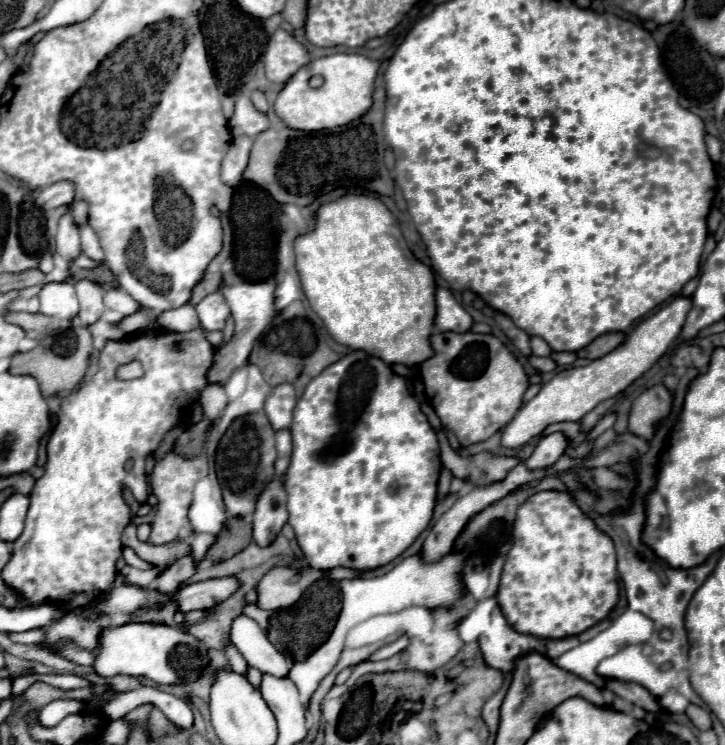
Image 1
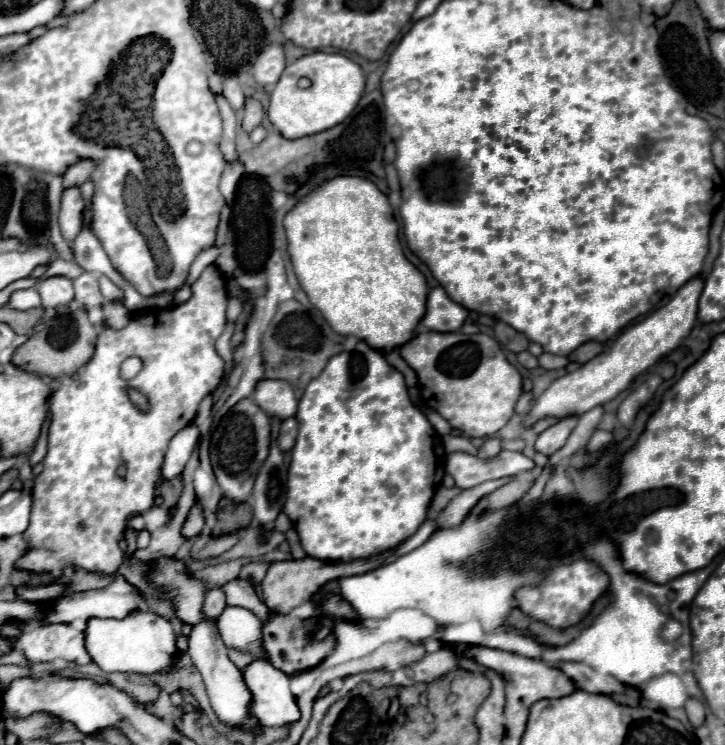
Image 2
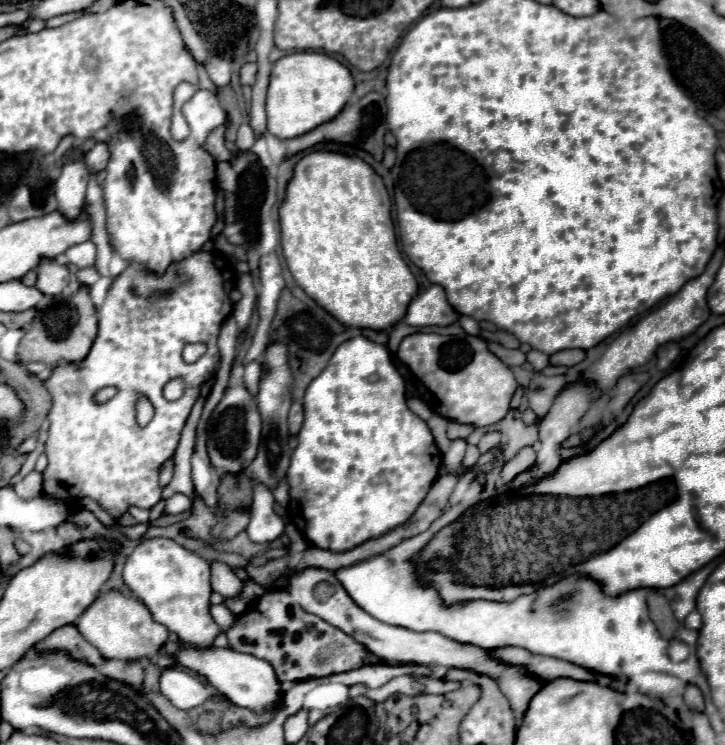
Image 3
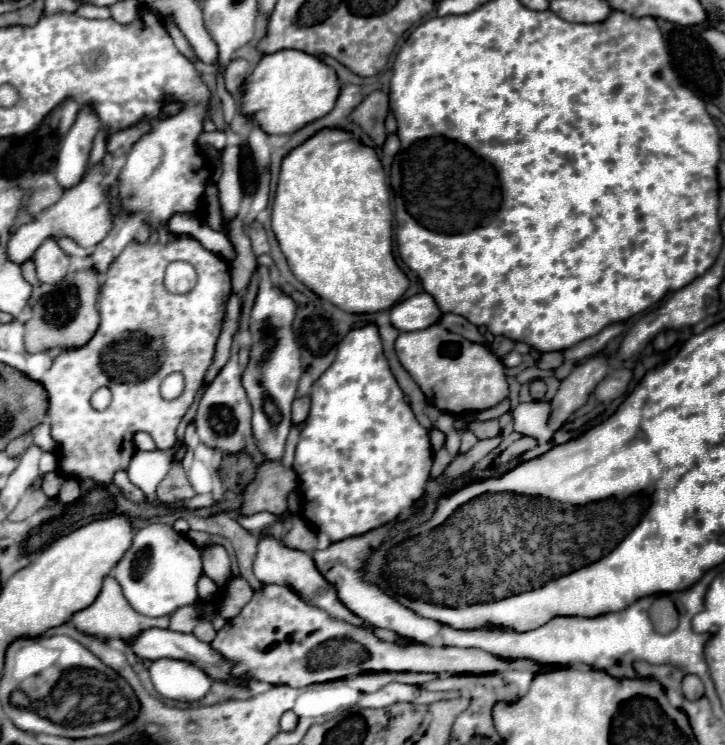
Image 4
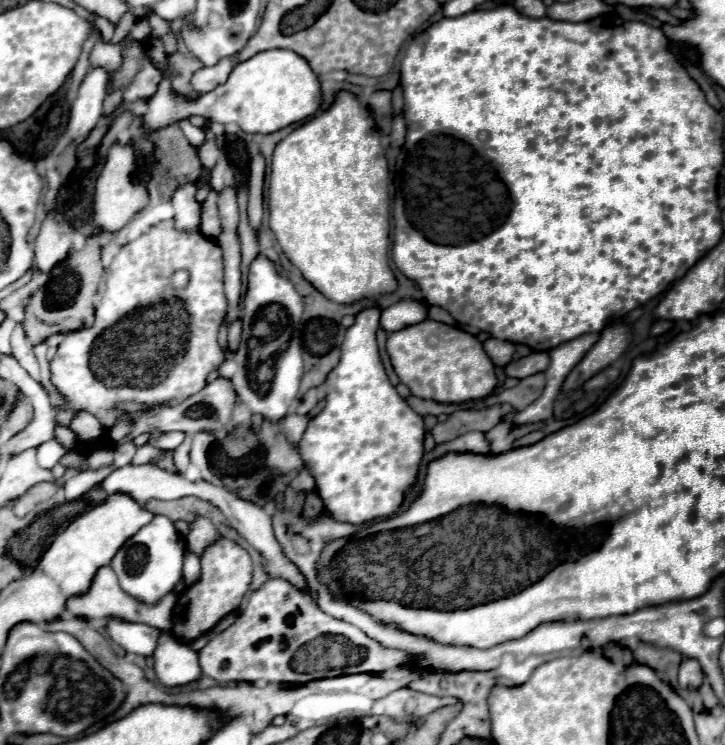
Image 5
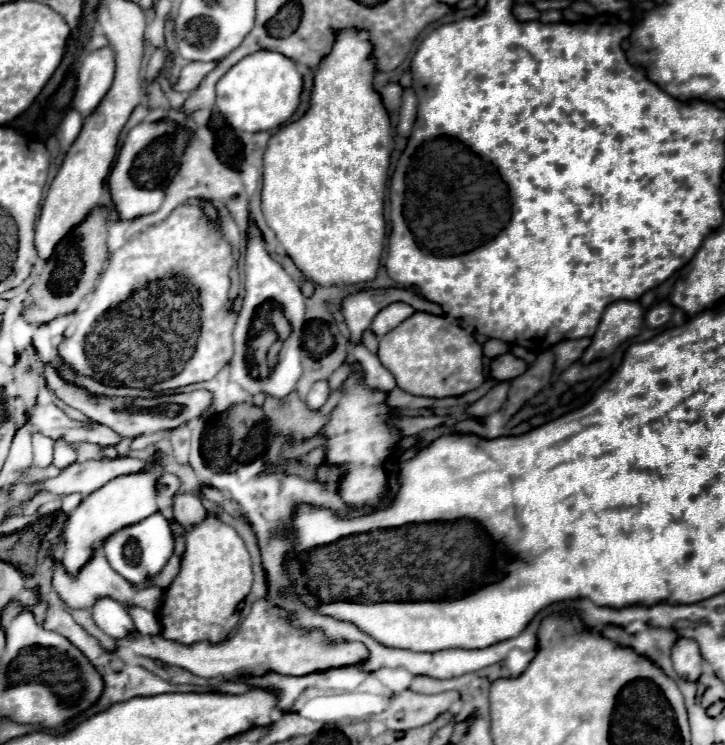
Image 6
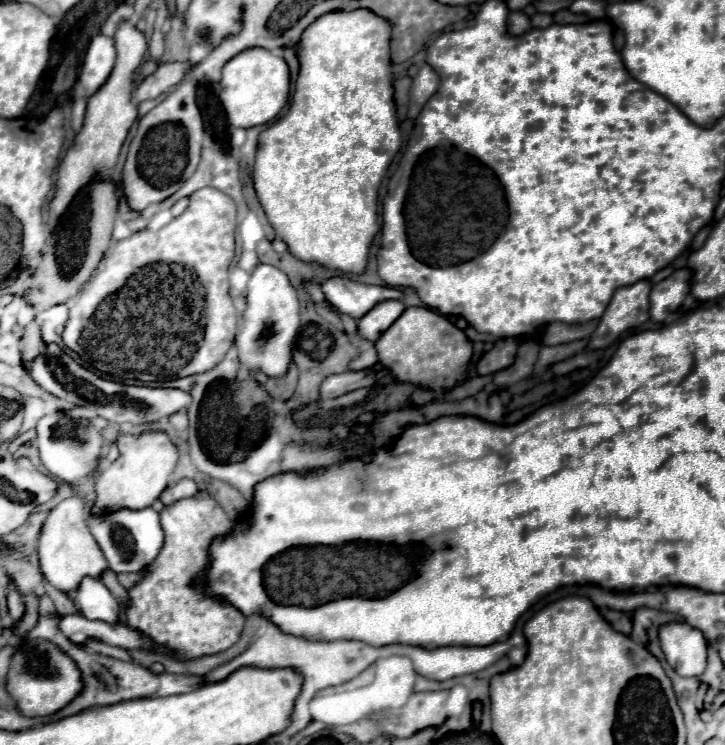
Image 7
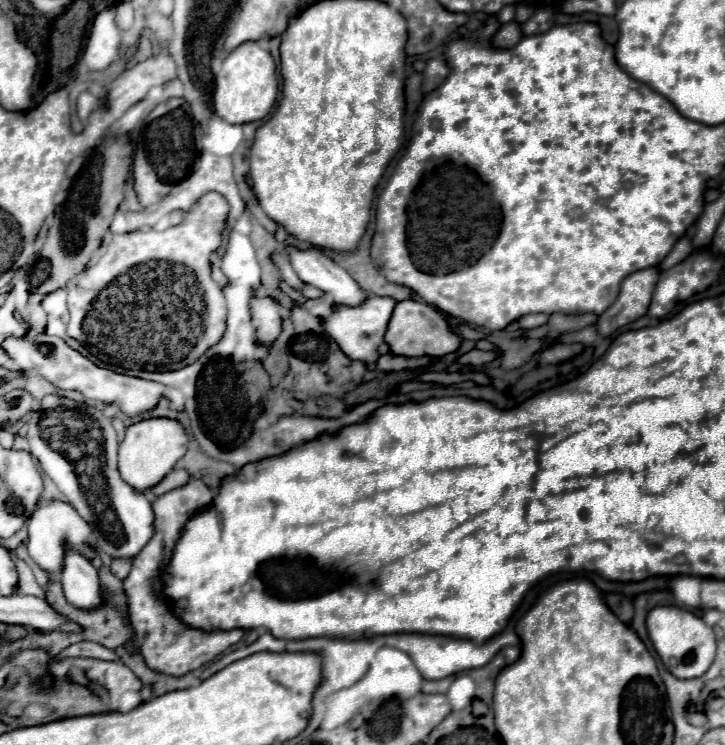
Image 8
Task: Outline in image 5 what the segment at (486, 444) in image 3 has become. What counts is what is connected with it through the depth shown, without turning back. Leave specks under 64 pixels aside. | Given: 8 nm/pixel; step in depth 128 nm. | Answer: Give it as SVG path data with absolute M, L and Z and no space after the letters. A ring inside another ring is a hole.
M492 406L486 410L456 410L450 414L450 420L434 426L432 436L434 436L436 444L442 444L442 442L454 440L466 432L472 432L472 430L488 432L498 422L502 422L500 406Z

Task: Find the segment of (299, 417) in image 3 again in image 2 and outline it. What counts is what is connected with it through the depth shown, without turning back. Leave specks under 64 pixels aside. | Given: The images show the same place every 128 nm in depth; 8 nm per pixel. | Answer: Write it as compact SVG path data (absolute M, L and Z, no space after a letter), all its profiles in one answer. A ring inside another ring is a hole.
M288 418L288 420L280 422L276 442L278 442L278 448L280 448L282 452L292 450L294 442L296 442L296 432L298 432L298 424L296 424L296 420L294 420L294 418Z

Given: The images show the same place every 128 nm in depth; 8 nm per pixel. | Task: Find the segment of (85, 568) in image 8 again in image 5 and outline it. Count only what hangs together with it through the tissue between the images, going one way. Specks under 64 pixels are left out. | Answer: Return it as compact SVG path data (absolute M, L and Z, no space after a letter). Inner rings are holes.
M108 620L108 636L120 644L126 652L140 654L140 656L152 656L158 644L158 638L164 630L146 626L146 624L132 624L122 620Z

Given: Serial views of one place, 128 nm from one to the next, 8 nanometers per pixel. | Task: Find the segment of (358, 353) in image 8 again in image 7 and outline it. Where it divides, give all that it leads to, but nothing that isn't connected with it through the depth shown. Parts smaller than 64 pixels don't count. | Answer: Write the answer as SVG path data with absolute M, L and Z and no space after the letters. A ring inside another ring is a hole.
M400 300L380 302L366 316L362 316L358 320L358 334L376 342L382 336L382 332L386 332L400 318L400 314L404 310L406 310L406 306Z

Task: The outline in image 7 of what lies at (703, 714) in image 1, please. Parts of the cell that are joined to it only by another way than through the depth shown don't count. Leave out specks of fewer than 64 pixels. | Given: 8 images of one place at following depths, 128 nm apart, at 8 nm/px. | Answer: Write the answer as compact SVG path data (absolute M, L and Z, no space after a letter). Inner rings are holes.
M666 624L660 628L660 642L668 664L680 676L700 676L706 668L708 644L700 630L688 624Z

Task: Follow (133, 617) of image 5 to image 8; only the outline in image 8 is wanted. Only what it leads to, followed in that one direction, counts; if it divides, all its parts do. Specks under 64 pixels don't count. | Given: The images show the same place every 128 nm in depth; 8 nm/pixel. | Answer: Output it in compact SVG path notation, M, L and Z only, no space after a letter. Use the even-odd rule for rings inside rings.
M40 502L36 512L30 516L28 522L28 552L30 558L44 570L48 576L54 576L64 566L64 548L72 548L80 552L84 558L92 560L98 556L96 548L90 544L92 528L80 518L80 514L68 502Z

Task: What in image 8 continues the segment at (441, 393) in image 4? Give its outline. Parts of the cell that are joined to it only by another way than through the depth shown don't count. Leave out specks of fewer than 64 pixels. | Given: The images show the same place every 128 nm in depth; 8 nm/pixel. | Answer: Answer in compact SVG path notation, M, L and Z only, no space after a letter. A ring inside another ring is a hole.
M402 300L396 304L394 314L390 318L384 342L388 344L390 352L396 356L432 356L442 358L450 352L456 352L460 348L460 336L452 332L450 324L446 322L444 314L438 318L438 310L428 306L426 302L416 300Z

